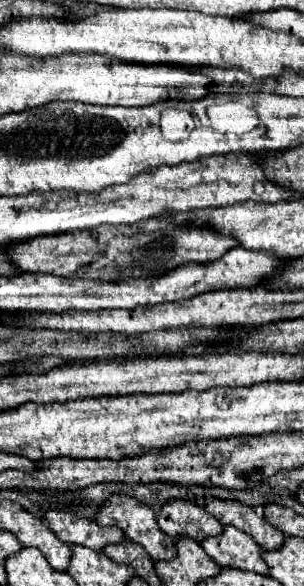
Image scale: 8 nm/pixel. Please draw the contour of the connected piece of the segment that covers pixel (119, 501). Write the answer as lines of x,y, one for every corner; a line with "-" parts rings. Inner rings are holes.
113,495
111,501
97,513
97,523
103,525
103,527
111,527
111,525
117,525
125,537
133,543
139,543
149,555
153,561
169,561
177,555
177,547
175,547
175,539
165,535
159,525
157,525
157,515
151,507
139,503
137,499
133,497
127,497
127,495

